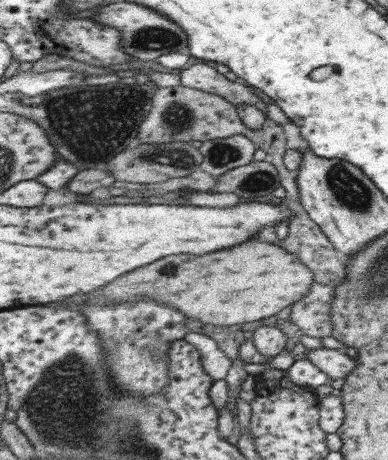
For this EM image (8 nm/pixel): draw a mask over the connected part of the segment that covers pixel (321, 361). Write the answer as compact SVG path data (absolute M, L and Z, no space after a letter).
M326 347L312 349L306 353L306 359L318 366L322 372L332 379L345 378L356 368L356 361L339 349Z

